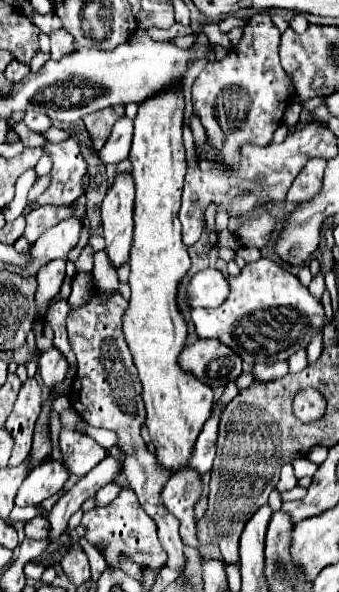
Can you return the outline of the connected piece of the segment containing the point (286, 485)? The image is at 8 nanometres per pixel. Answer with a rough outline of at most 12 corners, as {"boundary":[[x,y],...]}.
{"boundary":[[290,464],[282,466],[276,490],[286,492],[298,484]]}

